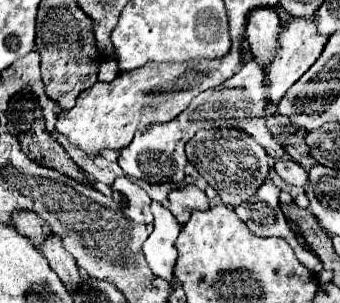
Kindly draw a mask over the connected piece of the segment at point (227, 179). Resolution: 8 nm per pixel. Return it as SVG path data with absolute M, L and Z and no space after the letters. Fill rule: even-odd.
M201 129L189 139L185 151L189 163L193 163L199 175L219 193L223 203L231 207L247 201L247 197L251 197L259 185L263 185L269 173L265 149L239 129Z

